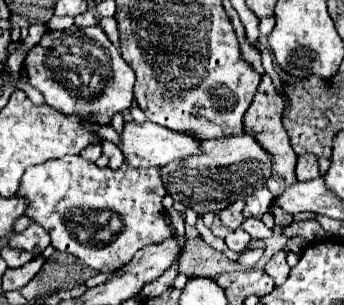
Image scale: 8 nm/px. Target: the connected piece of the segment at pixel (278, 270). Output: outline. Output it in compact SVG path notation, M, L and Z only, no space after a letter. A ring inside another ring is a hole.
M281 249L281 251L279 251L279 253L275 253L275 255L267 261L267 265L265 265L267 275L271 275L271 277L275 279L275 285L285 283L285 281L287 281L287 277L289 277L291 267L287 265L285 255L287 255L287 251L285 251L285 249Z

